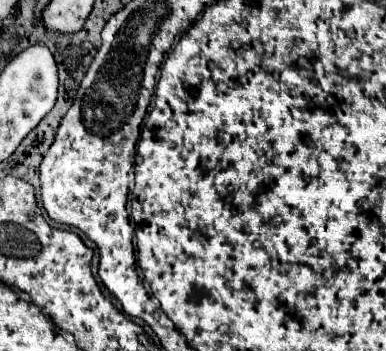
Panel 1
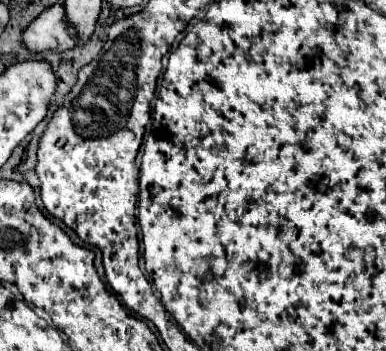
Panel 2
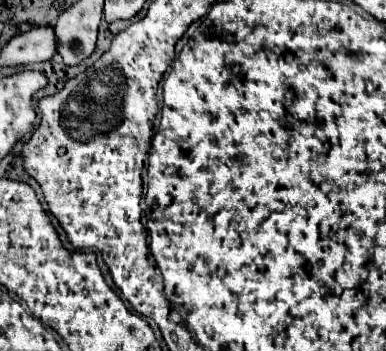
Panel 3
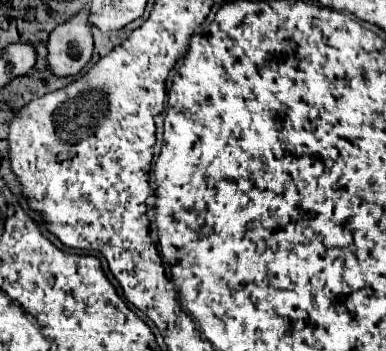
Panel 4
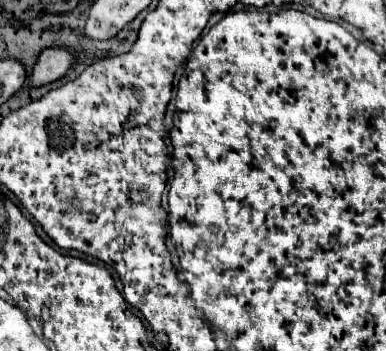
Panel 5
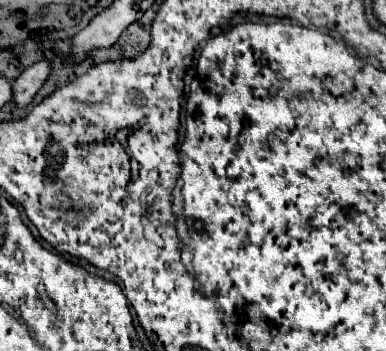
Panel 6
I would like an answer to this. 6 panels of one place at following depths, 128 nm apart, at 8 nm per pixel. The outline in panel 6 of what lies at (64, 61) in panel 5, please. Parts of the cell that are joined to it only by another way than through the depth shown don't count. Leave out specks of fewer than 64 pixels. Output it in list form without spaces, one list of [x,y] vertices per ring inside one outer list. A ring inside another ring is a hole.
[[[46,60],[32,64],[30,68],[26,68],[12,84],[12,100],[16,102],[16,106],[24,108],[32,102],[34,94],[42,88],[44,80],[50,74],[50,64]]]

